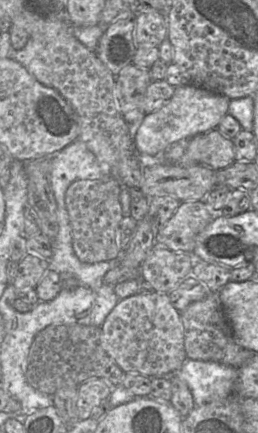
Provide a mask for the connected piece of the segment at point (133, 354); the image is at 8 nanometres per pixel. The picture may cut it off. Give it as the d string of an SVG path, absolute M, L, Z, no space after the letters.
M168 293L135 294L121 299L100 327L100 343L125 373L171 380L187 359L183 326Z

